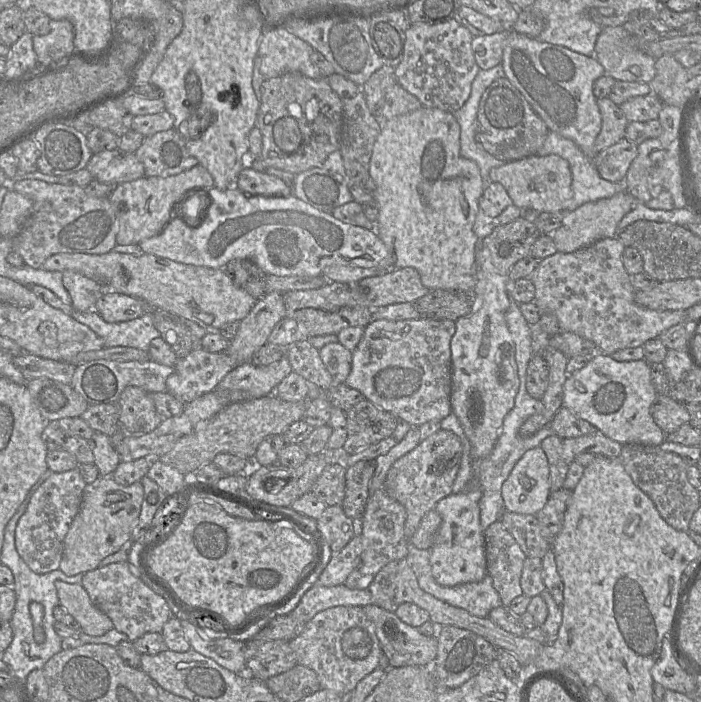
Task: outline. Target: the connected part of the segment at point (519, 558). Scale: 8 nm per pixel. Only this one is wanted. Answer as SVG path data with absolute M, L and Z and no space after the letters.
M501 521L490 525L484 532L487 573L498 592L503 606L523 594L520 585L526 556L514 537L504 528Z

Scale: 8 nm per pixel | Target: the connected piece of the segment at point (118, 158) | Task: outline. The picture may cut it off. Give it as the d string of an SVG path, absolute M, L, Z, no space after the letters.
M118 149L93 154L86 169L93 179L113 186L145 176L144 166L136 155Z

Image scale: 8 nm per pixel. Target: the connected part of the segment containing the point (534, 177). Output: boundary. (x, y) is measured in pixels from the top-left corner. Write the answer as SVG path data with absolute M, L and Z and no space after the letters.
M531 155L508 161L491 169L490 182L499 182L506 189L515 206L524 212L566 211L573 197L572 173L568 161L559 155Z

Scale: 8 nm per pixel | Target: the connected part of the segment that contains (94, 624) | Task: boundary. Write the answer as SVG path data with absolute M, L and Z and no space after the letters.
M54 582L59 604L79 623L82 631L90 636L101 636L113 629L112 620L98 609L81 583Z

